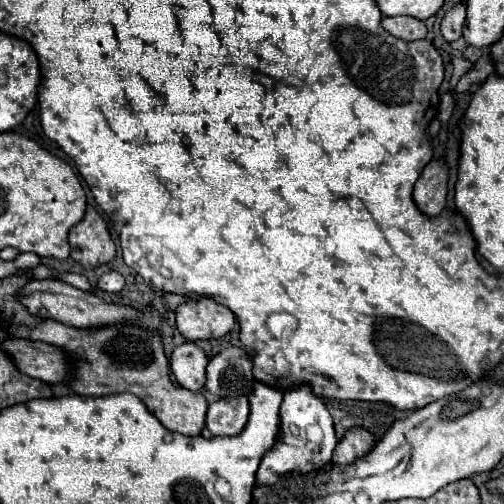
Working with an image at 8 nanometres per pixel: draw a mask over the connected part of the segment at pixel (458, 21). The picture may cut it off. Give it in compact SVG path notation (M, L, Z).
M459 2L451 10L447 10L447 14L443 16L443 22L441 22L441 34L443 34L443 38L447 42L457 40L461 36L463 22L465 22L465 4Z

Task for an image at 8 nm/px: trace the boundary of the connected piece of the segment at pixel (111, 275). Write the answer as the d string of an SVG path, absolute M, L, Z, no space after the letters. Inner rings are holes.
M107 272L101 276L97 288L103 292L119 292L125 286L125 278L119 272Z

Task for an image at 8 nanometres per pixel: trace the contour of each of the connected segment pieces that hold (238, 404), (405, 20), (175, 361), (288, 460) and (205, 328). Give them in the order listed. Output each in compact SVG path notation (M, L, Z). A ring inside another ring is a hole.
M247 396L235 398L219 398L209 404L207 412L207 428L213 436L237 436L243 432L249 420L249 400Z
M395 16L395 18L383 18L383 28L393 34L395 38L401 38L401 40L421 40L425 38L427 30L425 30L425 22L423 20L417 20L417 18L411 18L411 16Z
M185 342L177 346L169 358L175 380L179 382L179 386L191 392L199 392L205 386L207 362L209 358L195 342Z
M299 384L297 388L289 388L281 403L279 442L275 444L273 450L269 450L263 456L261 466L257 470L255 486L275 484L277 478L281 478L281 476L305 474L305 472L325 466L331 460L331 452L333 452L335 444L337 444L337 436L333 430L333 420L331 420L327 406L323 404L323 400L313 394L313 388L309 384ZM309 426L317 426L319 436L309 434Z
M211 298L187 300L177 308L177 328L187 340L223 338L235 324L235 314Z

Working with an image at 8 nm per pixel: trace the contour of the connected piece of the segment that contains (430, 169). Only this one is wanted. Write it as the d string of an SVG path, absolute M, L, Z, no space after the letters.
M429 162L413 190L415 206L429 218L441 214L447 196L447 168L443 162Z

